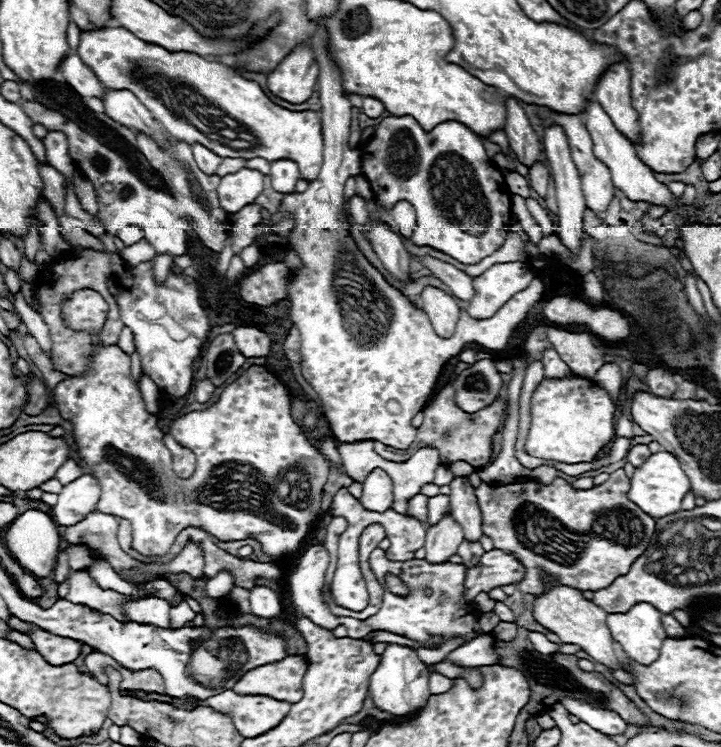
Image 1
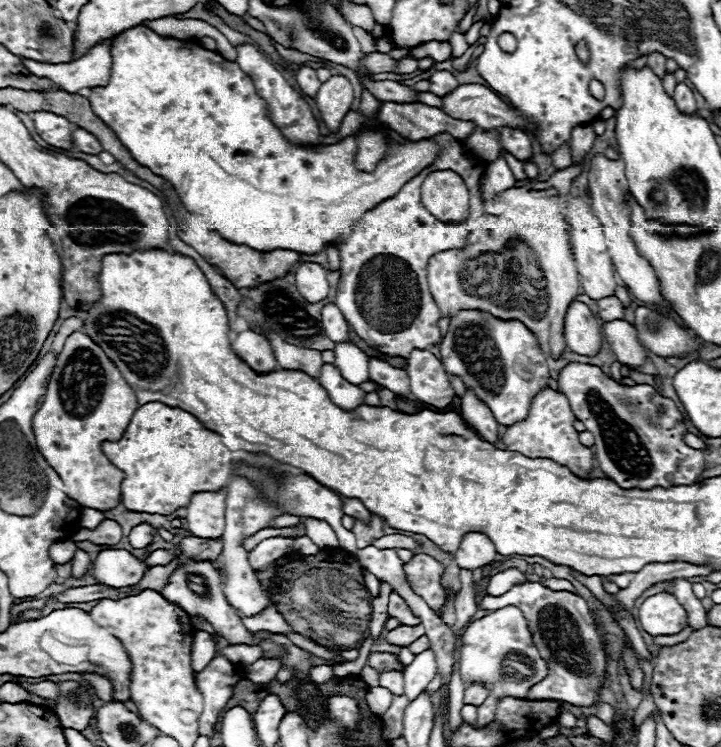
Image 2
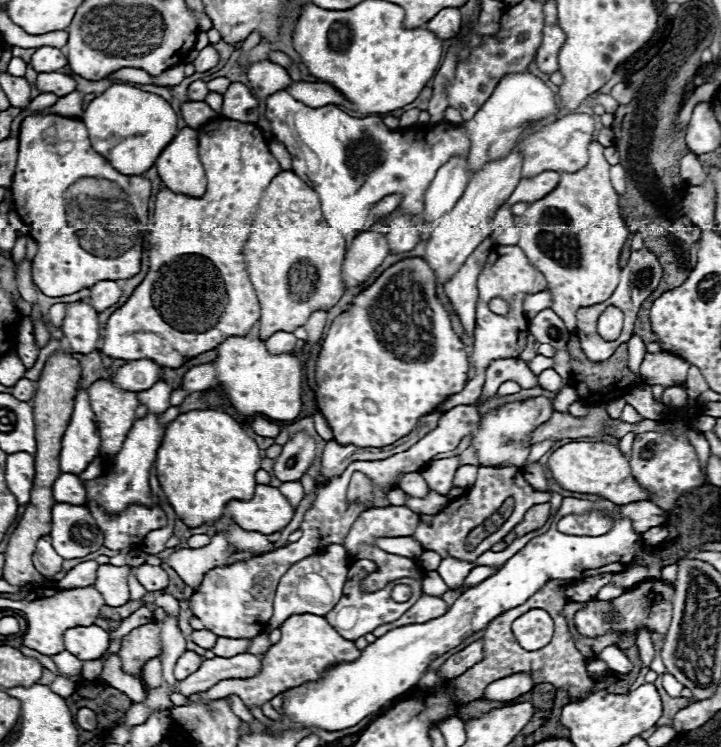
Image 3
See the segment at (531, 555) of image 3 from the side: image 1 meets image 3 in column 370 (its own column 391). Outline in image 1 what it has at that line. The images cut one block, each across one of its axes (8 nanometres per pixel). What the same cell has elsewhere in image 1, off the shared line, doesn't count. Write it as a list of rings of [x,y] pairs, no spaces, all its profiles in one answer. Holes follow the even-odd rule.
[[[386,644],[386,650],[380,654],[380,664],[370,676],[368,696],[374,704],[394,716],[412,716],[428,702],[428,666],[418,658],[416,650],[400,644]]]

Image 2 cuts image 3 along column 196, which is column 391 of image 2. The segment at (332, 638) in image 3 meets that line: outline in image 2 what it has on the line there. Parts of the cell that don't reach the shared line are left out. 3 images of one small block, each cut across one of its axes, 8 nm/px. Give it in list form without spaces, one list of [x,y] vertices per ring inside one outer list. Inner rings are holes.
[[[376,686],[376,688],[370,688],[368,694],[366,694],[366,702],[368,702],[368,708],[374,712],[374,714],[384,714],[390,704],[392,704],[392,692],[388,692],[386,688],[382,686]]]

